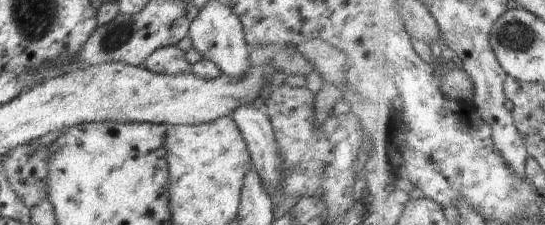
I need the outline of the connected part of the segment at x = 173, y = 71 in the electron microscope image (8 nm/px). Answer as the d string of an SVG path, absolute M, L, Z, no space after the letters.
M167 46L154 51L144 61L144 67L156 74L178 76L191 72L186 53L177 46Z

